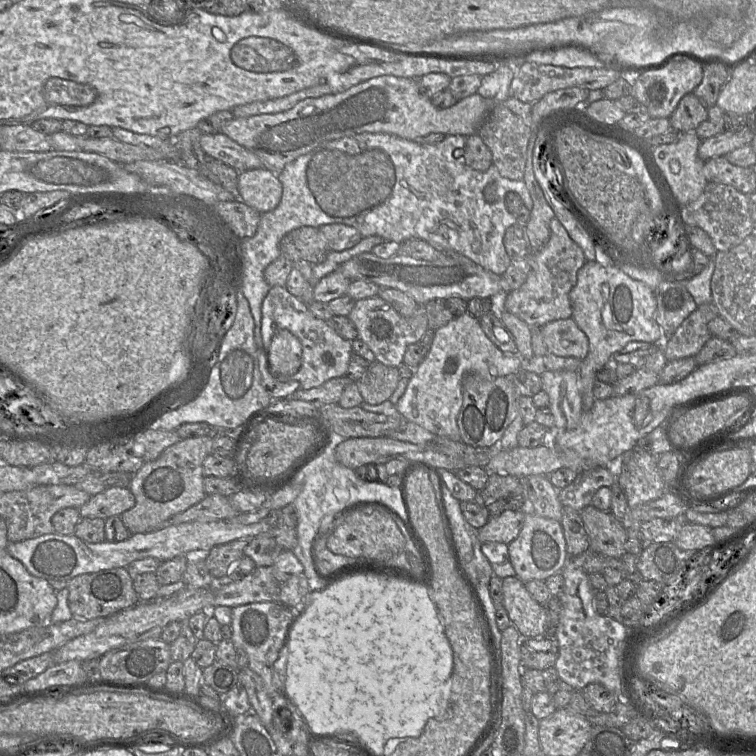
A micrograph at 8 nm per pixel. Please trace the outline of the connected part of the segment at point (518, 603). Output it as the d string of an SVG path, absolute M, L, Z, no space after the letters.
M516 576L502 580L503 605L512 624L523 639L534 638L546 631L547 613L528 592L525 584Z

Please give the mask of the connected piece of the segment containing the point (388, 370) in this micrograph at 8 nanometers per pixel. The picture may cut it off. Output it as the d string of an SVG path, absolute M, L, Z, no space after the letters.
M374 360L356 384L363 401L375 405L389 400L399 380L398 368L389 367Z

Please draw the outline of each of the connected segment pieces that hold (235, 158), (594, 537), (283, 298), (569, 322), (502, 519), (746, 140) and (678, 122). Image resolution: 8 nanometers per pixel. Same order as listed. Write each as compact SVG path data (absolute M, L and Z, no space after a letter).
M223 133L202 134L200 145L209 157L231 166L239 173L263 168L258 156Z
M592 505L580 511L589 537L590 547L607 558L620 558L626 552L628 523L618 520L611 512L602 512Z
M274 286L274 287L271 287L269 289L269 292L267 293L267 295L266 295L266 297L265 297L265 299L264 299L263 303L262 303L261 318L262 318L261 319L261 336L262 336L262 340L263 340L263 347L264 347L265 352L267 352L267 354L269 352L269 347L270 347L271 341L273 339L273 336L278 331L283 330L283 329L286 329L286 330L290 331L293 335L295 335L298 338L298 340L300 341L301 346L302 346L302 363L301 363L301 366L300 366L299 370L295 374L293 374L293 375L291 375L289 377L279 378L279 379L289 379L289 380L297 381L297 382L299 382L301 389L308 390L308 389L312 389L312 388L318 387L318 386L322 385L323 383L325 383L326 381L330 380L330 379L338 378L338 377L342 377L342 376L346 375L348 364L349 364L349 360L350 360L350 357L351 357L351 355L353 353L352 352L352 344L351 344L352 341L346 340L346 339L342 338L341 336L339 336L327 324L327 322L315 318L310 313L310 311L308 309L308 305L304 301L302 301L300 298L290 294L285 286L284 287Z
M572 318L545 324L541 327L541 334L548 353L581 361L588 355L588 338Z
M508 510L497 517L491 517L485 526L478 530L478 539L483 543L499 542L510 544L519 535L525 520L526 510Z
M745 127L736 132L723 132L702 140L698 147L698 156L703 161L713 157L725 156L727 153L745 145L750 145L755 132Z
M693 93L685 95L670 116L672 129L679 132L694 131L708 117L708 107Z

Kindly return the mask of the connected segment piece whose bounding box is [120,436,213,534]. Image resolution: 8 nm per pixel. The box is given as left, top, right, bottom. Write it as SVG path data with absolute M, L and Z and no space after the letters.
M207 436L180 440L167 447L156 460L145 462L133 475L128 489L135 498L135 505L120 515L131 534L162 529L163 523L204 499L202 464L210 454L212 440Z

